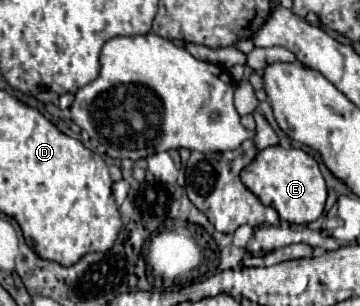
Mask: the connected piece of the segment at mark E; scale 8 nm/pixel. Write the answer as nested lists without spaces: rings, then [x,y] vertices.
[[[271,146],[257,152],[255,160],[241,172],[241,180],[265,206],[275,208],[279,212],[279,218],[285,222],[309,224],[315,222],[325,210],[325,178],[321,176],[315,158],[299,148],[285,150],[281,146]]]

